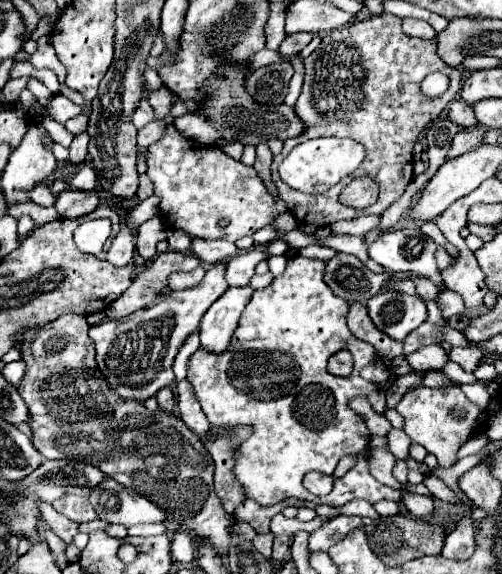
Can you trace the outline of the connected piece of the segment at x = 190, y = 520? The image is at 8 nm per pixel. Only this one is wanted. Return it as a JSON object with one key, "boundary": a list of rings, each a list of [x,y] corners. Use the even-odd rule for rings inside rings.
{"boundary":[[[65,314],[59,316],[53,324],[45,324],[45,328],[31,328],[25,332],[25,340],[21,344],[23,360],[27,362],[27,372],[19,384],[19,392],[29,406],[31,422],[35,434],[35,448],[49,460],[65,458],[75,462],[97,464],[109,478],[117,480],[125,488],[133,488],[155,500],[171,518],[175,518],[181,526],[197,532],[201,538],[209,540],[223,556],[229,548],[229,514],[225,512],[221,500],[213,488],[213,460],[203,446],[203,440],[191,432],[185,422],[173,414],[159,410],[159,414],[149,412],[139,400],[123,400],[117,392],[105,382],[95,362],[95,346],[87,336],[89,322],[81,314]]]}

